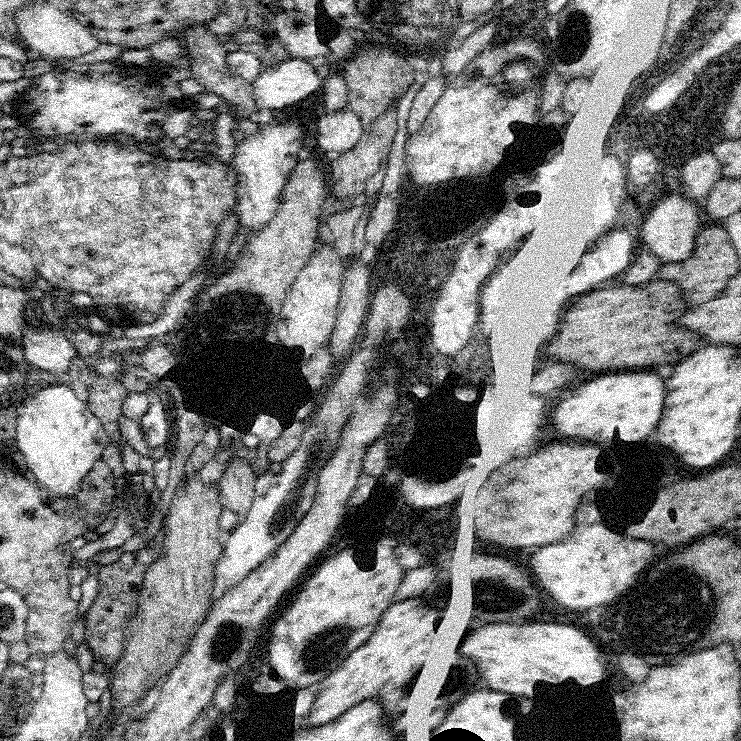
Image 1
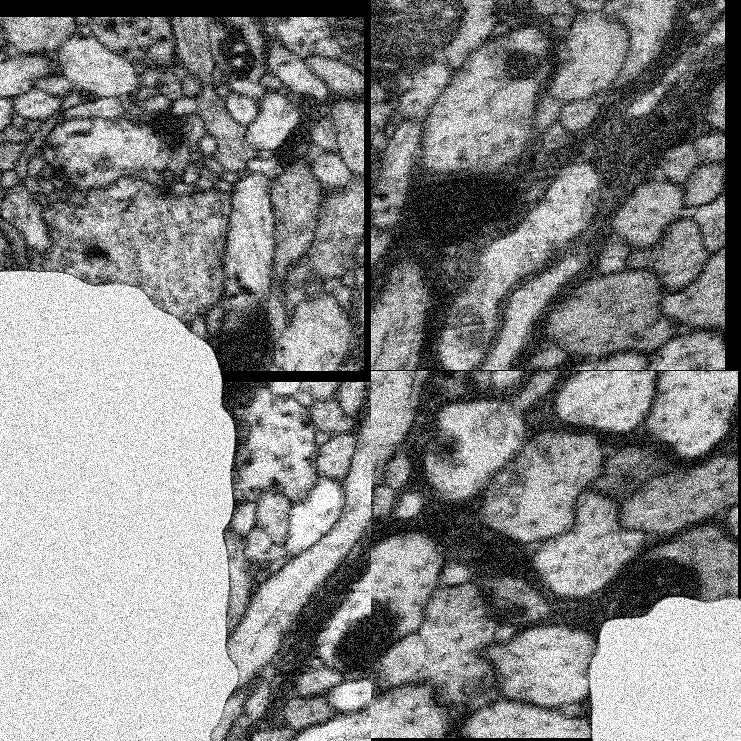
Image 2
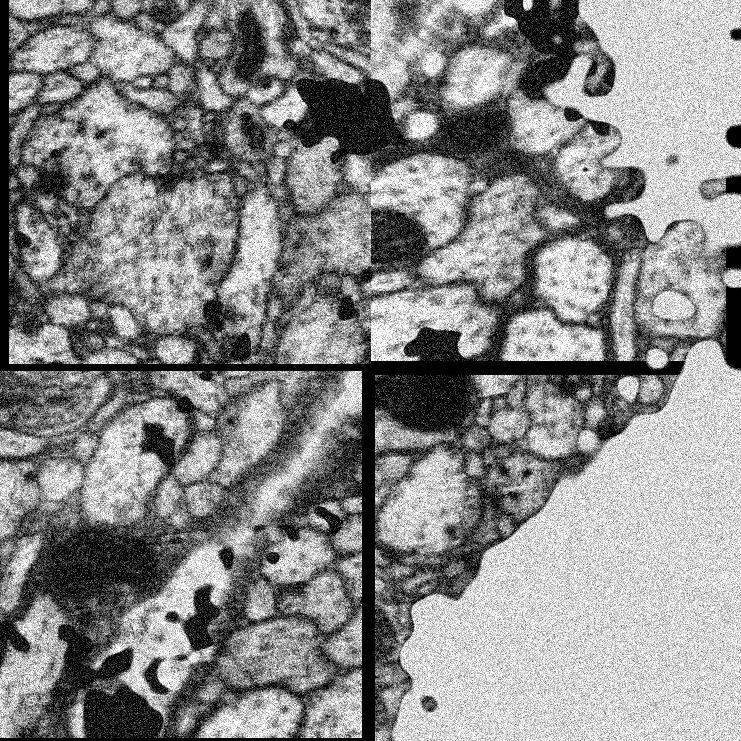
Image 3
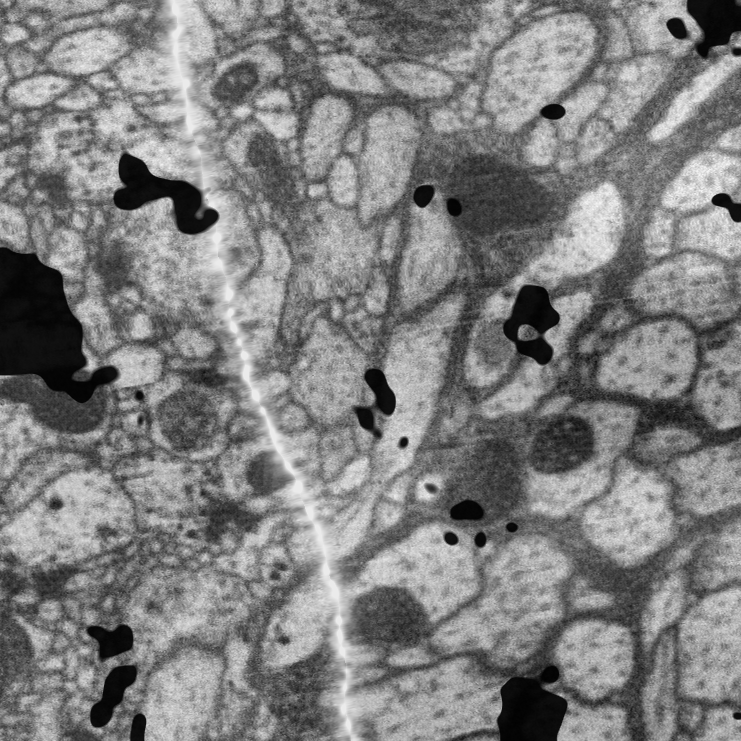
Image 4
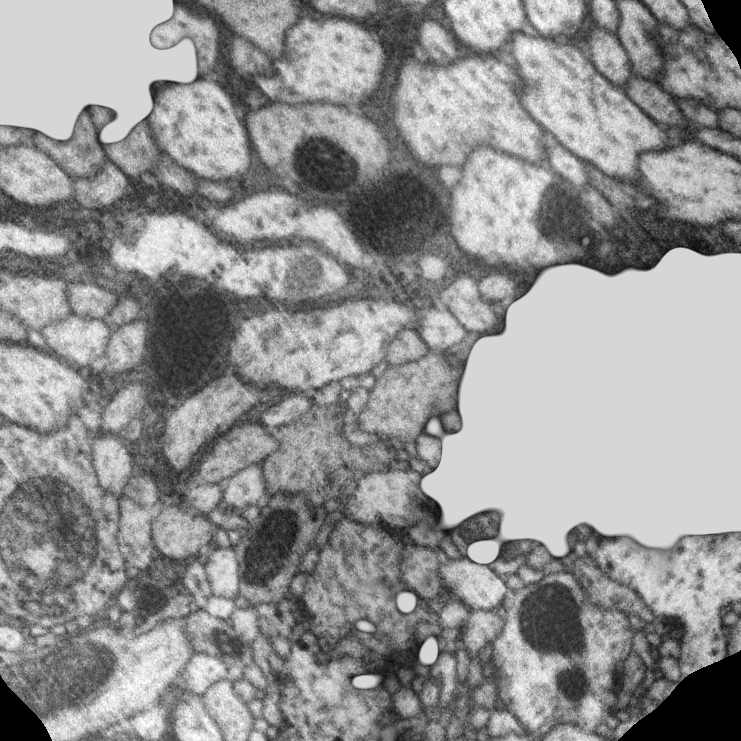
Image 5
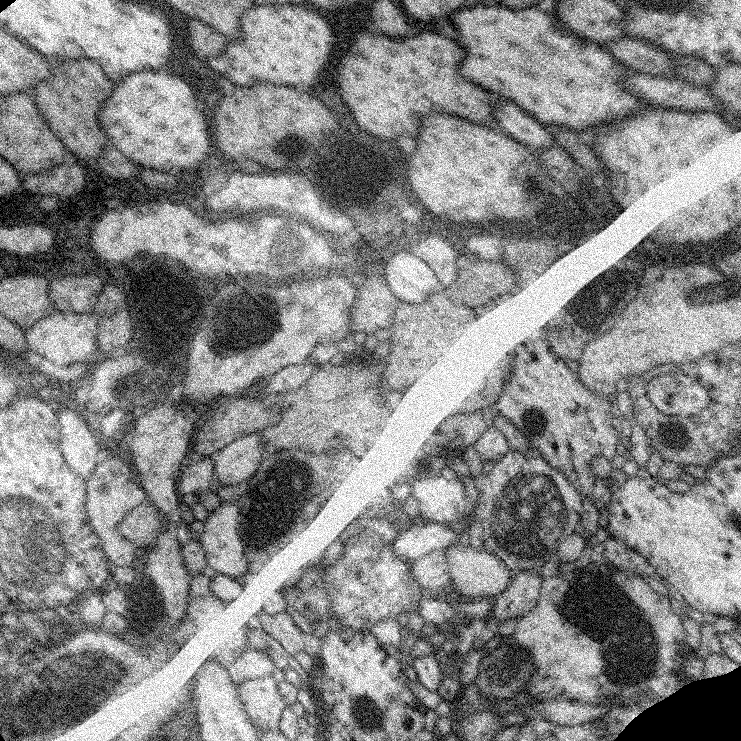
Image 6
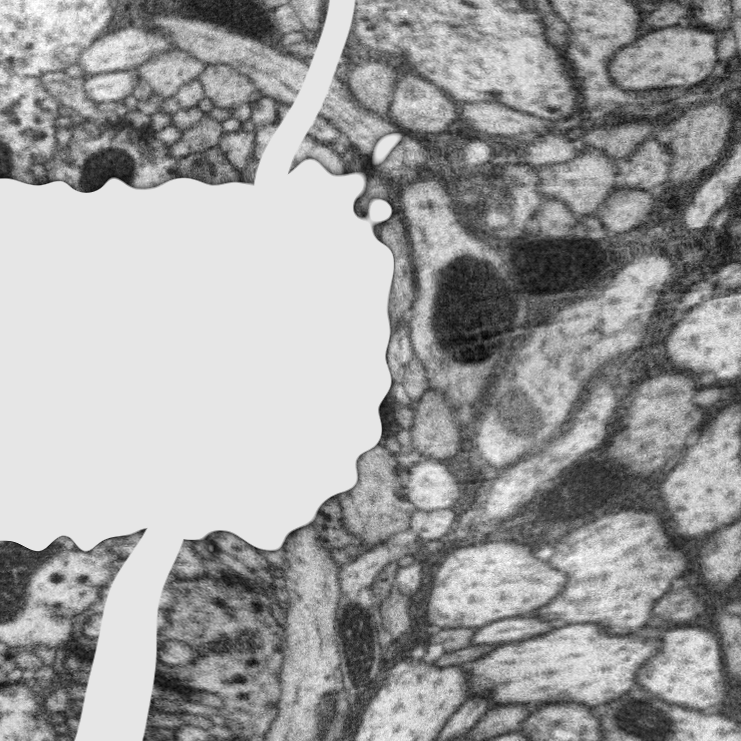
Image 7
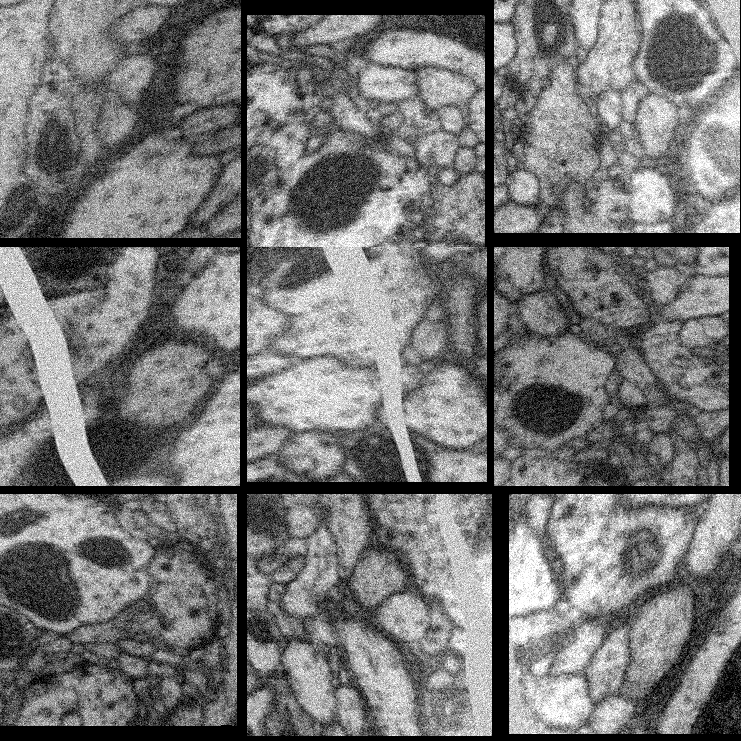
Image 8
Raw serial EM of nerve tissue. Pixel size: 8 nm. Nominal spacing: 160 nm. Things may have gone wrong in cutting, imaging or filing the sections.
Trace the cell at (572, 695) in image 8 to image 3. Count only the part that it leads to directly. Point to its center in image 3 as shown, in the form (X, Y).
(203, 455)

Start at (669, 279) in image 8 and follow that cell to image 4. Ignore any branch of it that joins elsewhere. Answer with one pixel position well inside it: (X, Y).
(192, 344)

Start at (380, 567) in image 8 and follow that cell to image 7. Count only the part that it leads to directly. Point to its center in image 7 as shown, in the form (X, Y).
(369, 82)

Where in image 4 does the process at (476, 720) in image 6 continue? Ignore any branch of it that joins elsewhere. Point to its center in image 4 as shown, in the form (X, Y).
(9, 222)

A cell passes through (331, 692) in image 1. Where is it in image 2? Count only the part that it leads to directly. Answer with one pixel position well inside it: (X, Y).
(443, 654)

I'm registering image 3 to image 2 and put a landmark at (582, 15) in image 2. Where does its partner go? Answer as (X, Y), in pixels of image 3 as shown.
(199, 391)

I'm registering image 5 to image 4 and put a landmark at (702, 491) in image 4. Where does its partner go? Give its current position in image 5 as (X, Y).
(293, 23)

